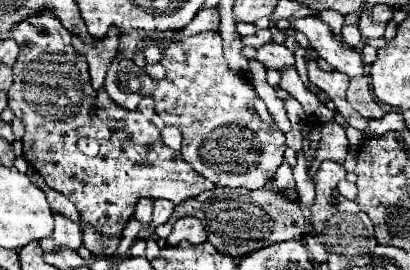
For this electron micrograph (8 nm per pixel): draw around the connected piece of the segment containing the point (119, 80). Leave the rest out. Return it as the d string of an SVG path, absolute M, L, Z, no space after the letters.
M120 54L110 64L104 88L108 96L126 110L136 110L138 102L154 92L158 80L150 78L144 68L138 68L132 60L122 58Z

